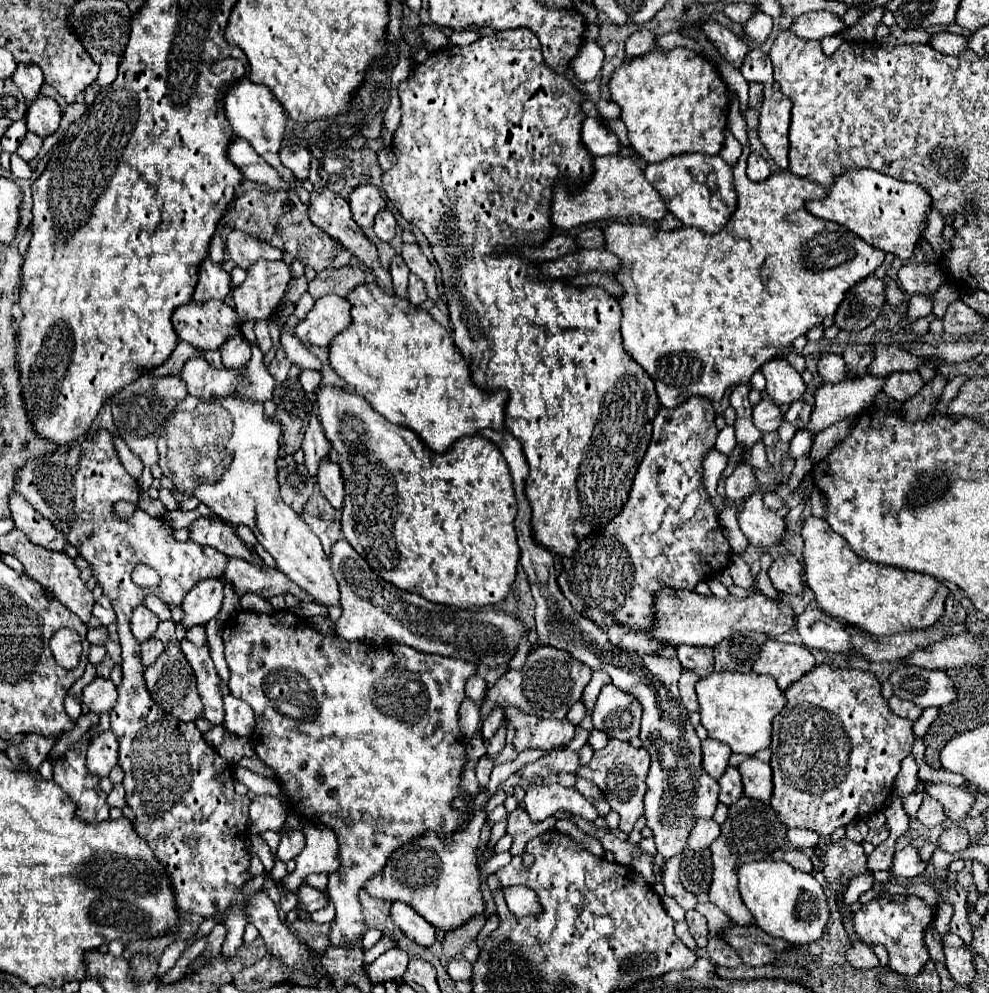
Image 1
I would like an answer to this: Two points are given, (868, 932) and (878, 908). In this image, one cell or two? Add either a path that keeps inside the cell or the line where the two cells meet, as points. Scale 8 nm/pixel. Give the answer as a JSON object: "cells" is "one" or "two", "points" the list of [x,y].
{"cells":"one","points":[[870,920]]}

